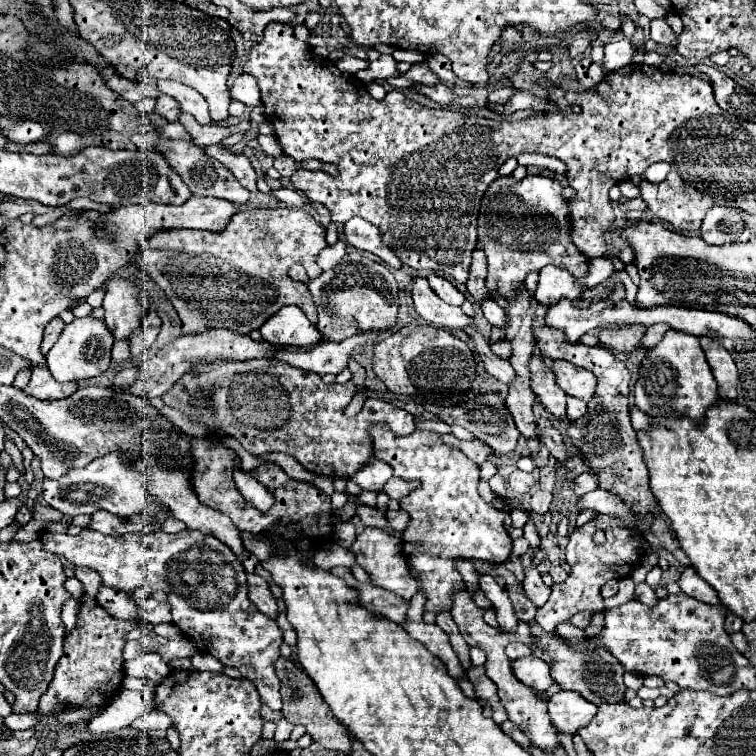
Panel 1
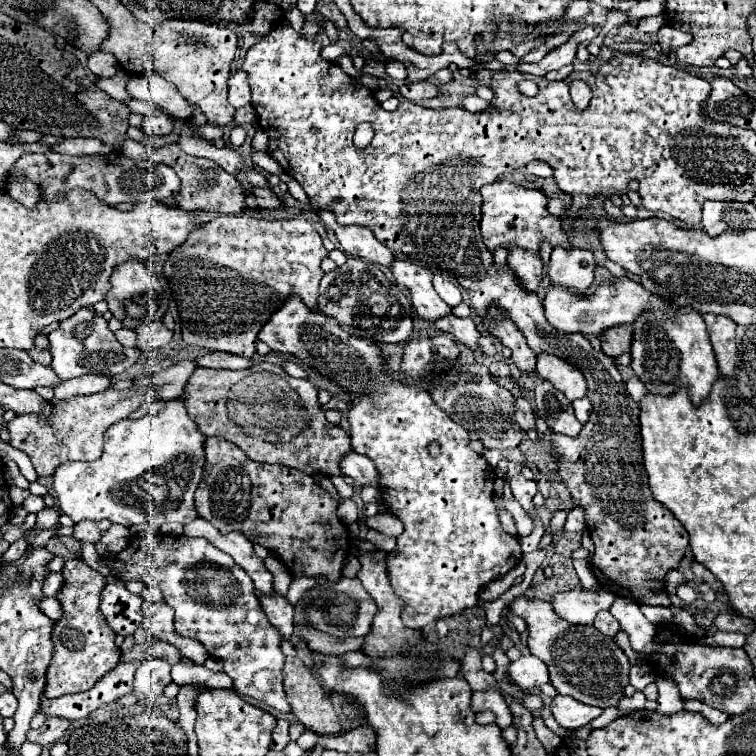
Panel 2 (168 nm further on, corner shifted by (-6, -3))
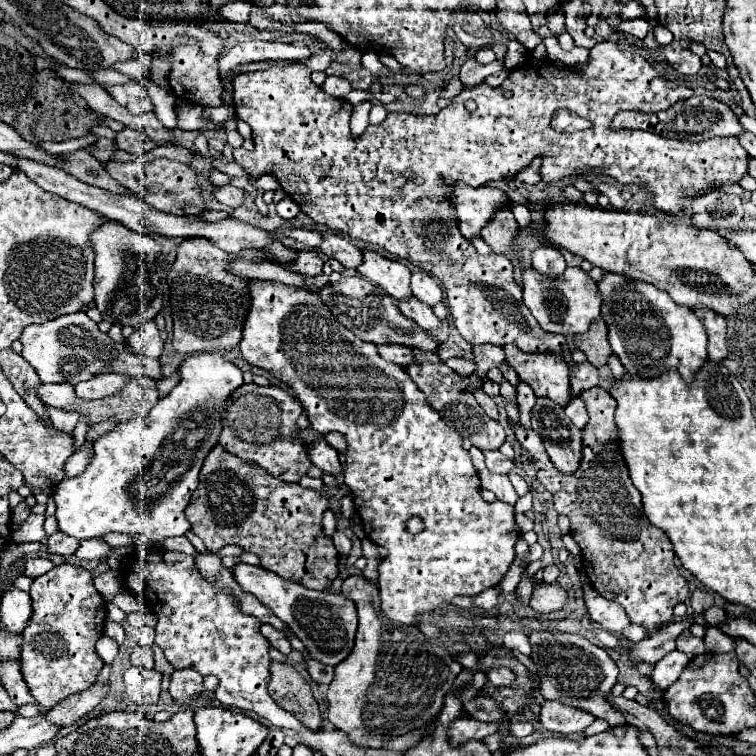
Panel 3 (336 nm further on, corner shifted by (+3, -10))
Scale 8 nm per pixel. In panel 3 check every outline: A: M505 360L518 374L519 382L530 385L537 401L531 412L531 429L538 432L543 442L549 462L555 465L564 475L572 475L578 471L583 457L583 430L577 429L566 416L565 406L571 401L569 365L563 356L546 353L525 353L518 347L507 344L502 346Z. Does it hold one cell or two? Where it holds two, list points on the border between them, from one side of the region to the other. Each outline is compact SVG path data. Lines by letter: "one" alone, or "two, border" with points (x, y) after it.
A: two, border (537, 398), (545, 396), (564, 406)

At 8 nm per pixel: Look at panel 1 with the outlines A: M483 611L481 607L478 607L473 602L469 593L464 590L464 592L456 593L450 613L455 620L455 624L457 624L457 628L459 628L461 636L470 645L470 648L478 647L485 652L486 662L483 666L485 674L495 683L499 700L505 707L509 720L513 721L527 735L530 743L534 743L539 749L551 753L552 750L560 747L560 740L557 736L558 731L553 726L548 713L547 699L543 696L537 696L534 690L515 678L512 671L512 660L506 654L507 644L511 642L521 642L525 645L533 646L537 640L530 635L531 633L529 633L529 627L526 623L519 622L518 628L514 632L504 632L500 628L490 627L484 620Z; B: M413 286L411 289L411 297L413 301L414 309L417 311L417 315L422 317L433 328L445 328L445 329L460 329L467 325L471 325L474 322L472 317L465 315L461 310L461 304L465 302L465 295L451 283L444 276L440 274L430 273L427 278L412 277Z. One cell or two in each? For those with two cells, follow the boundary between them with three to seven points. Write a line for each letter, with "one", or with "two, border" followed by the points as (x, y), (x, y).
A: one
B: two, border (427, 278), (428, 285), (439, 297), (448, 304), (460, 306)

